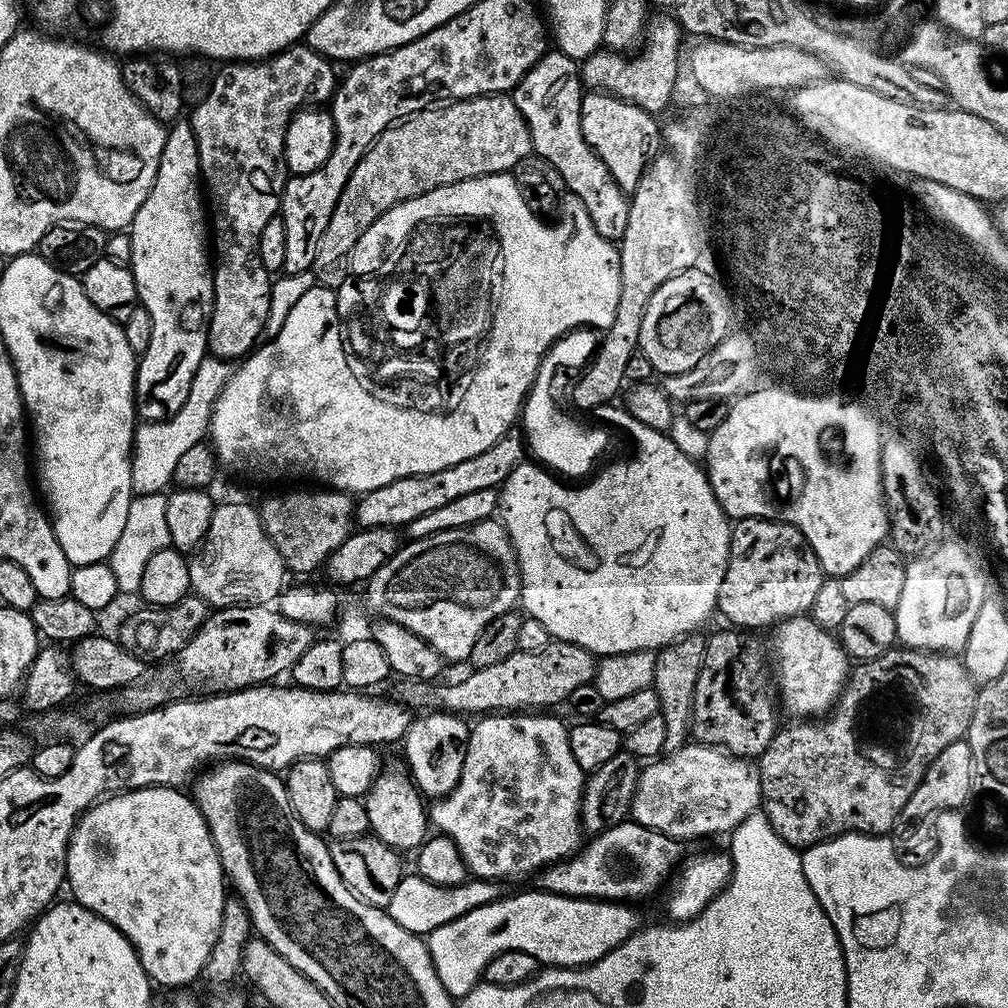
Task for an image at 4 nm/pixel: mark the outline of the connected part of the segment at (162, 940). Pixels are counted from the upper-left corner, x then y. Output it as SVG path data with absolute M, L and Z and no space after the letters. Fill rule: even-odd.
M133 788L127 792L105 795L96 801L91 808L80 815L76 821L76 829L68 840L68 853L64 859L67 887L72 887L75 903L89 908L96 916L110 922L134 946L138 958L142 962L142 970L146 970L148 979L153 985L165 984L165 989L180 990L191 980L201 979L206 962L210 958L210 950L214 950L214 942L218 938L218 930L222 926L222 906L226 895L226 877L220 861L218 850L212 841L208 823L191 795L183 796L180 788Z

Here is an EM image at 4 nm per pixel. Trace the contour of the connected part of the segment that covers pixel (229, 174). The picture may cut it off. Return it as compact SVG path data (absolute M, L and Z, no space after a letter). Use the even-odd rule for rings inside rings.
M297 42L291 44L289 48L284 48L277 52L275 56L270 56L266 60L259 62L228 62L224 68L212 80L212 85L208 88L208 93L196 104L196 109L190 115L190 123L194 130L194 138L198 142L198 158L200 159L200 175L203 187L206 189L206 200L210 205L210 212L216 217L210 220L210 244L214 249L214 271L212 274L212 285L214 286L214 298L212 299L212 317L208 320L208 352L215 356L217 360L227 360L229 362L239 361L249 355L261 343L268 326L268 315L270 314L270 298L272 297L273 277L262 266L258 258L258 238L262 238L262 226L270 222L280 211L280 195L284 193L284 181L286 179L286 165L284 162L284 139L288 123L292 120L292 115L308 106L324 106L331 101L336 92L338 83L338 72L334 69L333 61L328 57L318 54L307 43Z

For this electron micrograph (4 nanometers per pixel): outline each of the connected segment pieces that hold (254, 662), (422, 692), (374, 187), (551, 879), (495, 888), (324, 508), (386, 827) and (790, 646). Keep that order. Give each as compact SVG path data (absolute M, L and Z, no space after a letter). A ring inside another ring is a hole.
M235 604L232 608L217 608L206 618L206 622L202 622L202 626L198 630L198 634L194 634L194 638L190 638L190 642L186 642L186 646L182 646L182 650L176 653L174 662L169 668L156 669L152 677L151 674L147 678L142 678L137 684L131 684L129 688L119 689L120 696L120 712L124 714L135 714L138 712L149 712L155 708L160 708L163 704L171 704L174 700L183 700L189 694L219 694L221 692L238 692L241 688L250 688L258 684L267 684L275 681L275 676L291 673L294 662L298 662L298 658L302 658L305 650L310 650L310 646L314 641L313 629L302 622L294 622L290 618L286 618L275 607L265 606L263 604Z
M556 640L548 644L546 650L538 650L538 654L517 650L510 654L510 658L494 666L472 668L469 676L453 684L401 679L394 696L401 704L407 704L414 710L420 707L424 710L441 708L453 714L512 714L517 710L548 710L551 704L563 705L576 687L593 683L597 663L597 657L582 646Z
M493 94L472 96L468 100L454 100L443 106L423 108L387 128L366 150L366 154L354 166L330 222L326 222L322 238L318 238L318 250L314 250L314 265L317 269L332 268L343 261L354 250L354 242L362 238L364 231L386 210L395 204L418 198L444 184L457 184L459 180L472 180L476 176L494 176L511 173L522 158L533 155L530 130L514 106L511 95Z
M625 822L605 832L595 833L589 840L592 841L589 844L587 841L571 858L553 864L539 873L539 887L543 891L553 892L559 896L583 896L613 902L636 902L632 900L654 895L663 886L664 879L666 879L666 884L682 860L682 857L680 858L681 841L635 822ZM614 853L632 862L635 870L630 876L615 876L610 870L609 864Z
M418 874L411 875L401 875L398 890L394 890L394 898L390 898L386 911L390 918L394 918L394 922L398 922L398 926L417 934L427 934L446 922L454 922L454 918L478 906L489 904L491 900L499 900L502 895L501 885L490 880L469 878L462 884L447 888L438 886Z
M323 490L324 492L284 492L281 496L268 496L261 504L258 504L260 513L260 521L266 530L266 534L270 538L270 542L274 542L274 546L278 550L278 554L282 554L285 569L296 572L312 572L315 568L323 569L328 563L330 554L334 554L334 550L338 550L338 546L342 546L342 542L346 542L346 538L352 535L354 531L354 500L349 493L339 490Z
M399 759L383 765L376 781L363 797L368 815L368 827L371 835L377 836L386 846L395 848L401 854L411 853L430 835L430 821L426 811L426 800L407 767Z
M805 614L802 616L792 616L788 620L782 620L779 624L775 625L771 629L770 635L772 635L772 648L770 644L770 656L774 661L774 688L778 693L779 703L786 711L792 715L792 718L820 718L825 715L835 705L836 701L840 698L840 693L844 691L845 684L850 679L850 657L847 652L844 651L843 645L840 644L839 639L829 629L818 626L812 621L811 615Z

